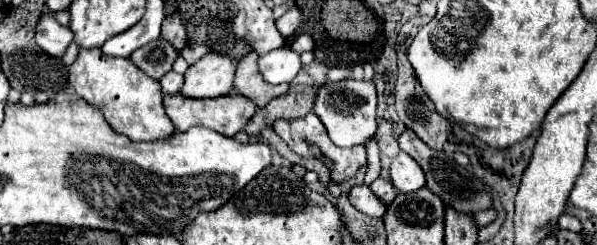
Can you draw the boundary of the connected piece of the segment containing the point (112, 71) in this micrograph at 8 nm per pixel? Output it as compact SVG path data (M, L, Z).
M80 49L76 61L70 65L68 81L76 89L76 95L104 113L114 131L128 133L132 141L166 139L176 131L162 107L160 83L144 75L130 59L110 57L102 49Z

